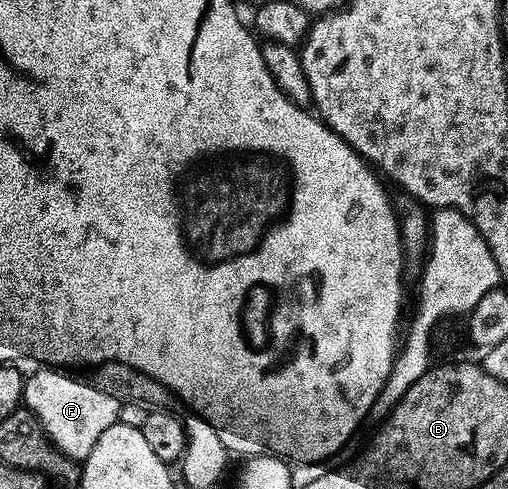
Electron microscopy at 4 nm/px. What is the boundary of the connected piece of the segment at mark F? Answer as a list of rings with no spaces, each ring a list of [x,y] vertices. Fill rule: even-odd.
[[[54,367],[35,369],[38,370],[26,377],[22,388],[22,405],[30,410],[48,439],[62,454],[79,463],[85,462],[100,435],[119,422],[120,403],[112,395],[97,389],[89,380],[77,381],[66,374],[69,372]]]

